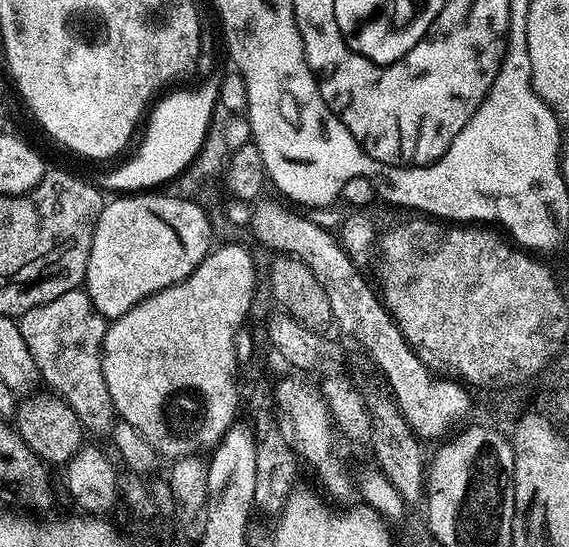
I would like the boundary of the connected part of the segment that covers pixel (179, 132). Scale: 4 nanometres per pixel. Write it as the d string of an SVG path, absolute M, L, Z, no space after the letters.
M215 72L200 84L202 86L194 90L178 90L164 97L160 102L158 100L151 109L151 112L153 111L152 114L150 112L147 117L147 120L149 119L148 126L134 158L116 170L110 171L103 178L102 182L100 181L101 187L108 192L110 190L118 190L117 193L130 194L153 189L150 188L152 186L159 185L161 187L178 177L200 151L208 126L212 120L212 115L215 113L219 103L219 88L221 88L222 77L221 73Z

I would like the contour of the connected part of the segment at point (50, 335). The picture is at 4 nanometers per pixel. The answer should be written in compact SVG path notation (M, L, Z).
M75 288L66 294L58 294L50 302L42 306L34 306L18 317L22 342L26 342L26 350L30 350L34 362L40 371L40 379L49 384L51 391L66 401L70 410L78 418L85 433L107 437L118 421L118 413L110 398L110 390L106 386L106 378L102 374L102 358L104 357L104 335L108 333L109 321L94 306L87 291Z

